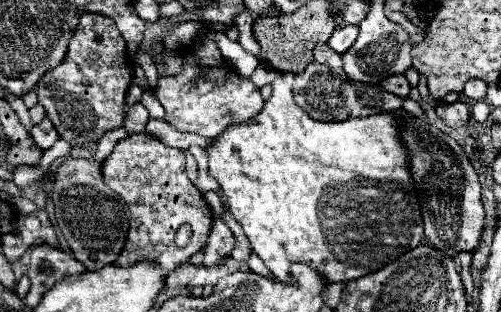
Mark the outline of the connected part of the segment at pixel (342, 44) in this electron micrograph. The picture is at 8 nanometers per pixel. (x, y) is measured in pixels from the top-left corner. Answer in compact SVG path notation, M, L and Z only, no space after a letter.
M342 26L342 28L336 28L328 40L330 48L334 48L338 54L344 54L356 40L358 36L358 26Z

